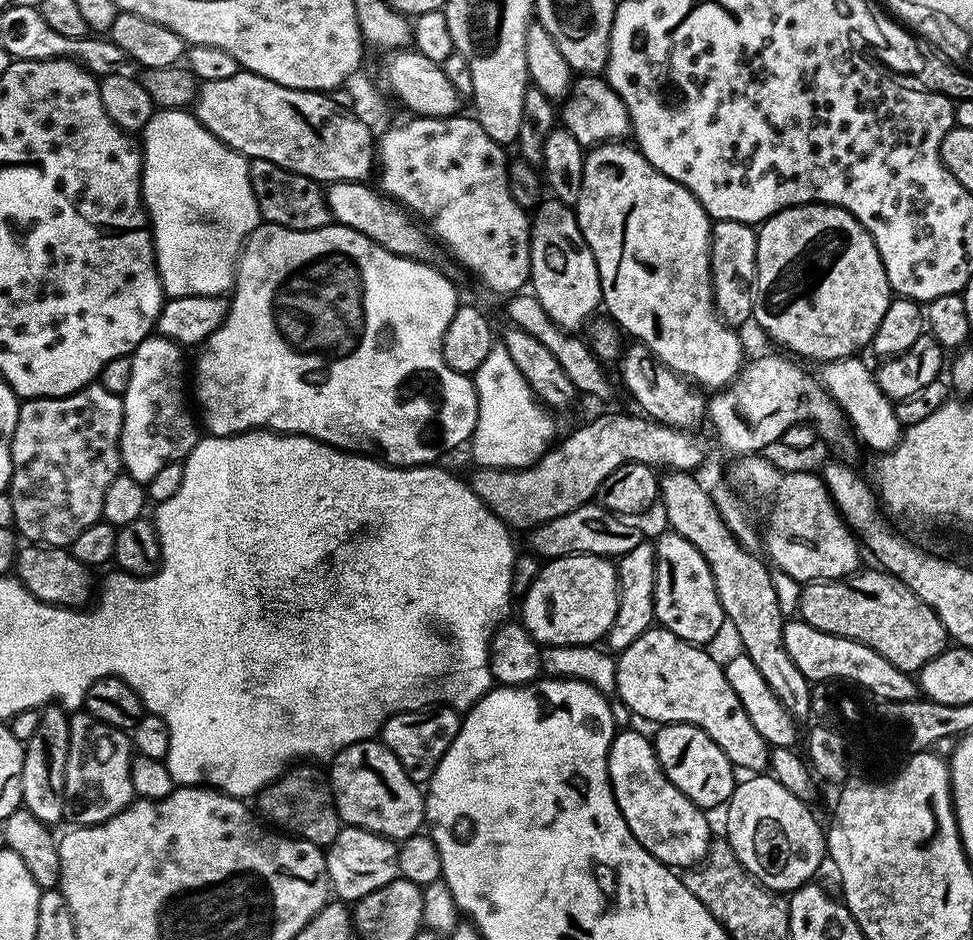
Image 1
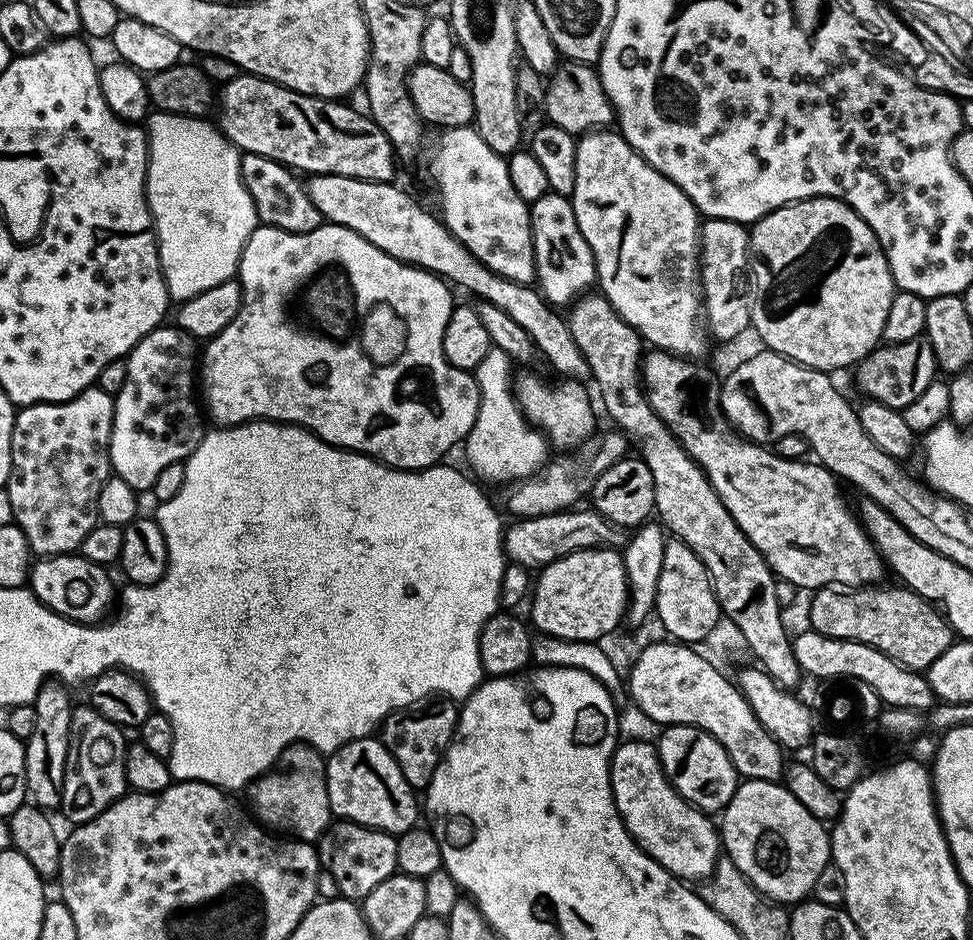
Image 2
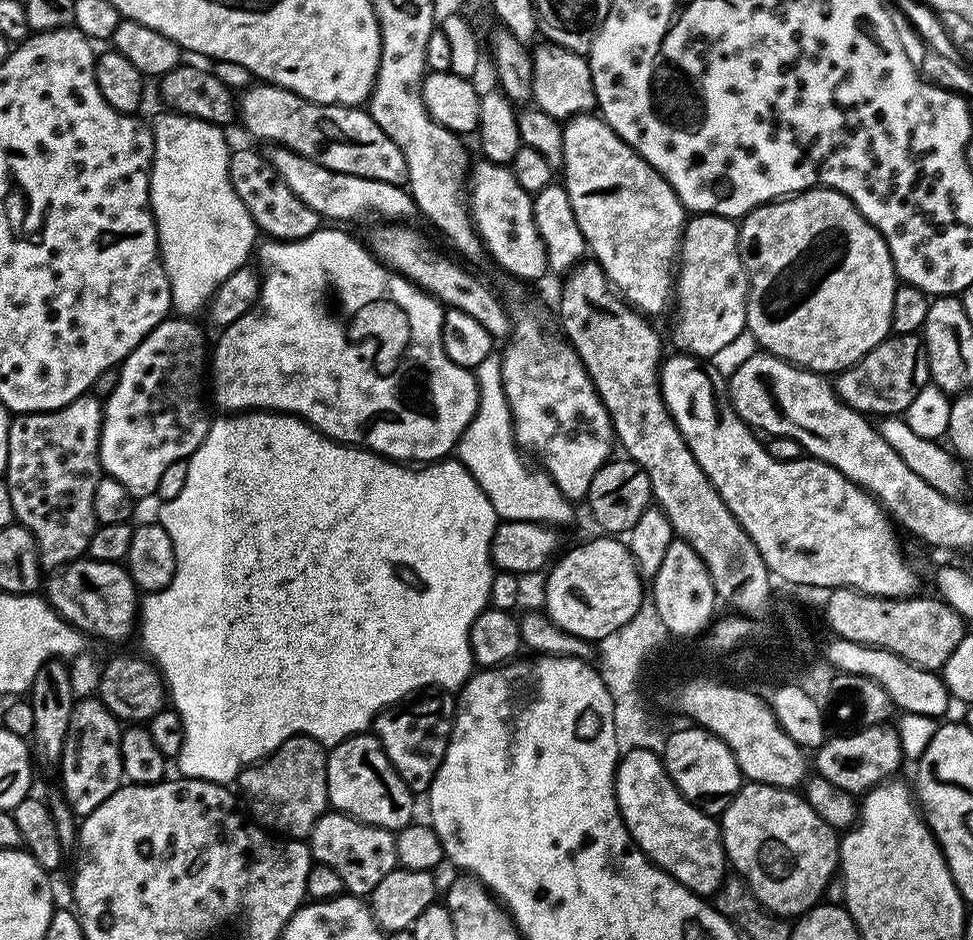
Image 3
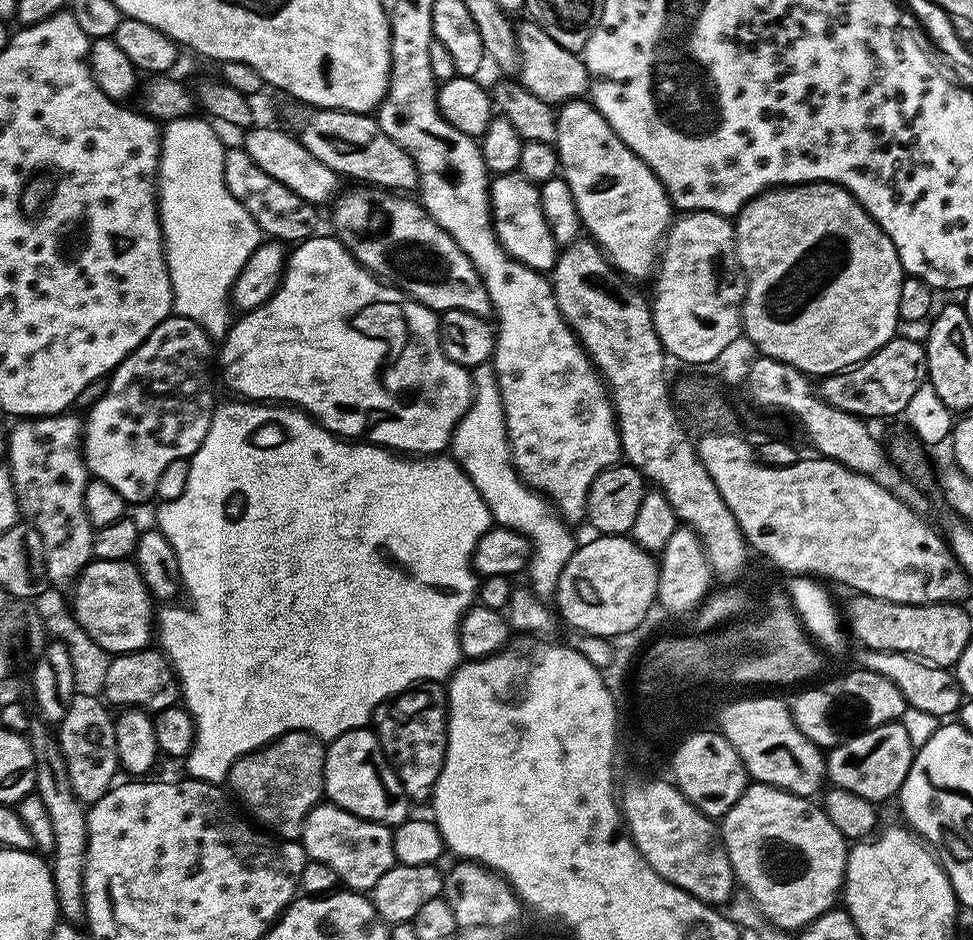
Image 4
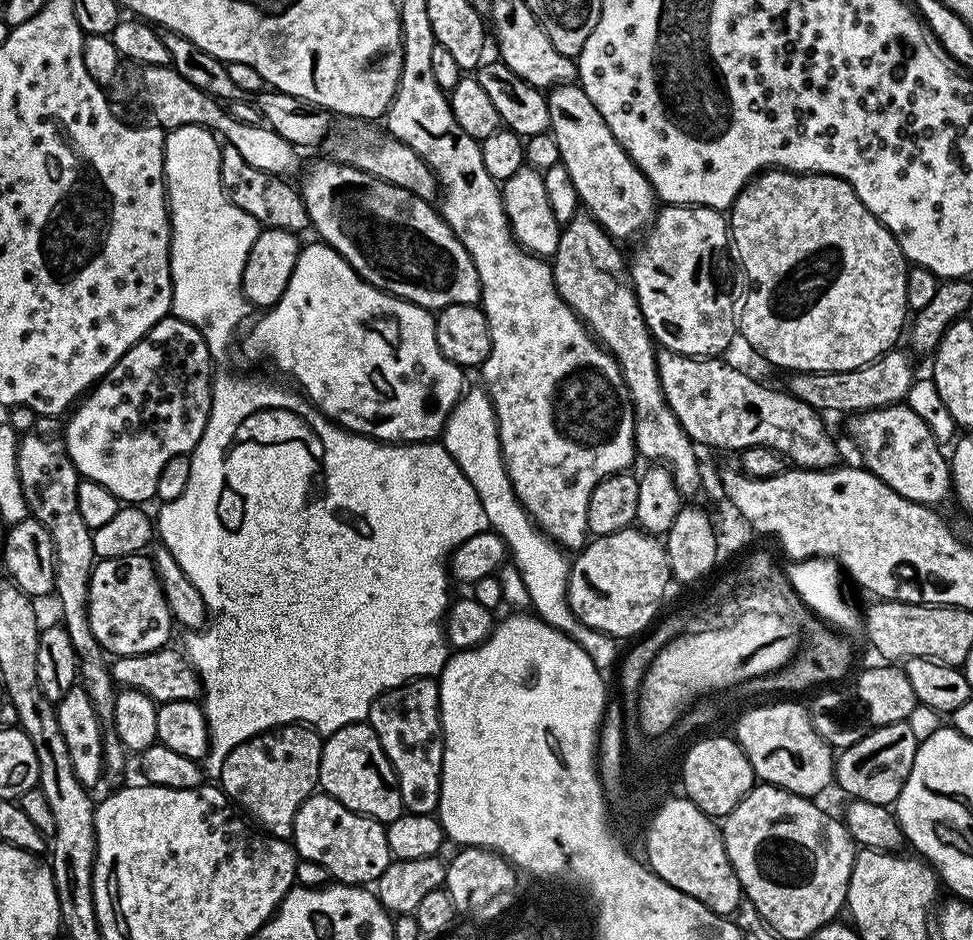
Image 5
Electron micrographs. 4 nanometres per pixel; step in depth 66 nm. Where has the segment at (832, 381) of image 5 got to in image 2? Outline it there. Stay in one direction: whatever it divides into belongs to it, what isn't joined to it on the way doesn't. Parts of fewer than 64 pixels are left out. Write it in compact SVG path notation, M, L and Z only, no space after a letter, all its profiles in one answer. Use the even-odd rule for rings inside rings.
M927 338L902 342L901 344L885 343L855 365L856 384L869 400L877 400L891 408L903 409L934 383L938 376L934 350Z

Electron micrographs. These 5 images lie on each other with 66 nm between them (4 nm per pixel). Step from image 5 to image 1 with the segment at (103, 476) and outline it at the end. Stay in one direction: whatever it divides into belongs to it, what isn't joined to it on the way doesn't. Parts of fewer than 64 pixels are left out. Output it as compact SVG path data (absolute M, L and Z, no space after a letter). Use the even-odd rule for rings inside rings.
M153 334L147 336L130 357L132 369L128 372L128 385L122 388L124 413L120 435L120 462L127 475L133 476L145 486L150 482L150 478L154 478L154 474L158 474L158 470L162 470L162 466L187 460L188 455L196 449L196 443L202 439L197 417L194 412L192 417L188 400L184 397L184 352L185 349L176 341Z

